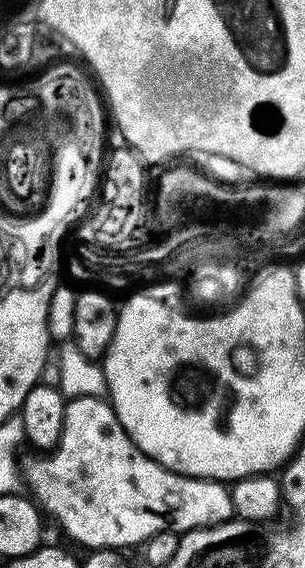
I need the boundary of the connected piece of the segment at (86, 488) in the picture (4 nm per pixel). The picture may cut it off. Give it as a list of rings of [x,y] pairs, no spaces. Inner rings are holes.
[[[70,397],[65,404],[65,419],[63,420],[63,432],[61,438],[58,439],[55,449],[46,453],[41,458],[24,459],[23,462],[23,482],[27,487],[28,493],[34,502],[46,515],[53,514],[55,521],[61,525],[61,530],[73,542],[78,542],[81,546],[89,546],[90,551],[97,550],[114,550],[124,551],[124,546],[140,547],[151,536],[155,536],[159,532],[167,532],[170,530],[178,536],[191,531],[201,530],[204,526],[218,526],[220,522],[227,522],[234,517],[235,511],[233,501],[229,495],[230,487],[223,482],[215,482],[212,478],[192,478],[186,474],[177,474],[174,470],[163,468],[155,460],[151,460],[141,451],[138,446],[134,446],[133,441],[129,439],[129,434],[121,427],[121,421],[117,418],[117,414],[113,410],[112,405],[104,397]]]

